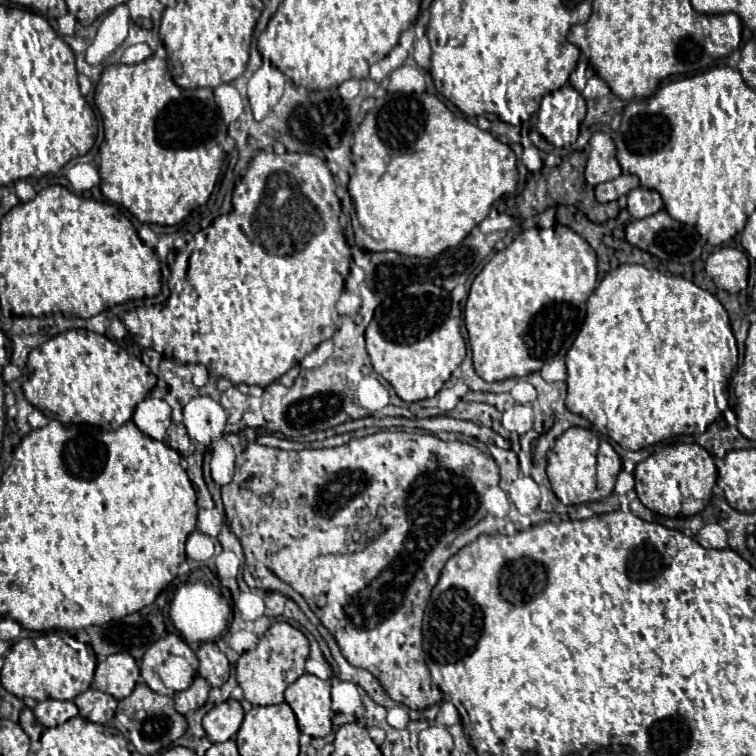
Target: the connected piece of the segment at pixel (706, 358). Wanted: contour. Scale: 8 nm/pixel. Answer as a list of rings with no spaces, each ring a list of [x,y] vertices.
[[[622,265],[622,267],[616,267],[614,271],[610,271],[600,281],[596,291],[590,295],[590,299],[588,299],[588,313],[586,313],[584,325],[582,325],[574,345],[566,353],[566,365],[564,365],[562,359],[556,359],[552,363],[546,363],[542,367],[542,371],[540,371],[540,375],[542,375],[544,381],[566,381],[566,407],[570,411],[574,411],[576,415],[582,415],[584,419],[588,419],[602,435],[608,435],[610,439],[614,439],[622,449],[638,451],[638,449],[642,449],[646,445],[654,445],[654,443],[666,441],[670,437],[700,435],[700,433],[704,433],[710,427],[710,423],[714,423],[714,419],[718,415],[721,415],[729,407],[727,387],[730,375],[733,374],[738,366],[738,348],[728,317],[726,309],[722,307],[722,303],[712,293],[696,287],[692,281],[686,281],[684,277],[664,275],[664,273],[656,271],[656,269],[650,271],[644,265]]]

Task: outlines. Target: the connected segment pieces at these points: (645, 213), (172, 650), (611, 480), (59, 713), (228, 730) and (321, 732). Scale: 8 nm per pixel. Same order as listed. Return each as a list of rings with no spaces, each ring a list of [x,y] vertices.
[[[638,187],[628,193],[627,210],[634,219],[650,217],[650,215],[658,213],[662,207],[664,207],[664,203],[662,203],[662,197],[658,195],[658,191]]]
[[[168,635],[168,637],[164,637],[164,639],[158,639],[158,641],[144,653],[144,657],[142,657],[142,661],[140,661],[140,673],[142,673],[144,681],[146,681],[146,685],[148,685],[152,691],[160,693],[160,695],[172,695],[172,693],[174,693],[172,689],[164,687],[164,683],[160,681],[160,677],[158,677],[158,673],[156,673],[158,665],[160,665],[168,655],[182,655],[182,657],[188,659],[188,663],[190,663],[194,669],[198,667],[198,657],[196,657],[196,653],[188,647],[188,643],[186,643],[180,635]]]
[[[570,427],[556,439],[556,445],[548,455],[546,469],[550,485],[564,505],[580,505],[608,497],[614,489],[620,471],[622,459],[612,449],[612,445],[584,427]]]
[[[46,699],[36,703],[34,715],[40,725],[44,727],[56,727],[60,723],[66,723],[68,719],[78,715],[78,707],[74,701],[56,701],[56,699]]]
[[[228,699],[228,701],[212,707],[204,715],[202,725],[204,725],[206,737],[212,743],[222,743],[222,741],[232,739],[238,733],[242,719],[244,719],[244,709],[242,709],[240,701]]]
[[[304,673],[286,689],[286,703],[292,707],[302,733],[310,737],[326,737],[332,731],[330,681]]]

